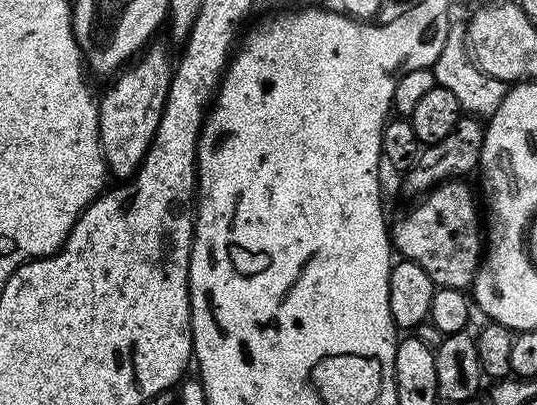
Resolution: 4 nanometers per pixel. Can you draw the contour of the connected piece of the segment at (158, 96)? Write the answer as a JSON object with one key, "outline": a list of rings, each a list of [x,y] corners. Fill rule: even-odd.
{"outline":[[[150,45],[110,82],[114,83],[105,92],[100,92],[97,105],[99,145],[108,174],[112,178],[114,175],[114,180],[131,179],[143,165],[169,100],[174,70],[175,63],[172,58],[169,60],[168,49]]]}

